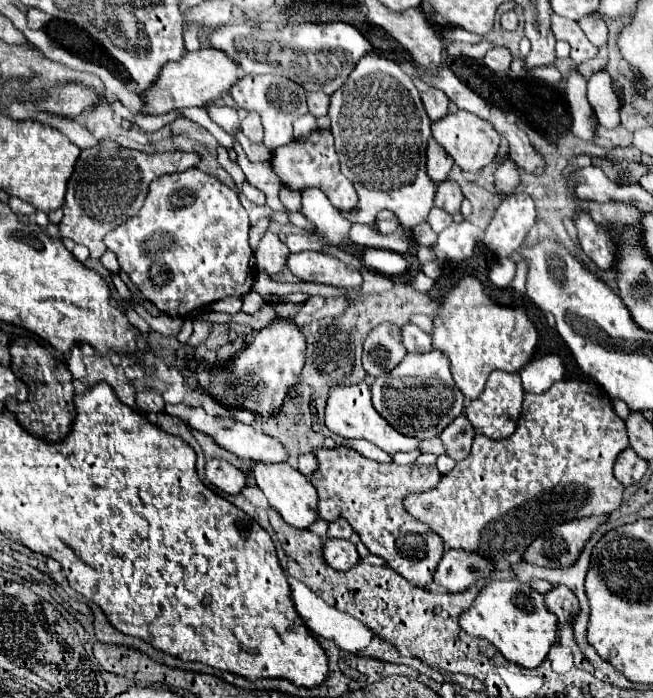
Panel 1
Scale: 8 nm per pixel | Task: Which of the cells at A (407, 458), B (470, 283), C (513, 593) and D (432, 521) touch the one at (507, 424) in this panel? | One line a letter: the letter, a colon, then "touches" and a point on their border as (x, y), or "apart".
A: apart
B: touches (487, 379)
C: apart
D: touches (514, 430)

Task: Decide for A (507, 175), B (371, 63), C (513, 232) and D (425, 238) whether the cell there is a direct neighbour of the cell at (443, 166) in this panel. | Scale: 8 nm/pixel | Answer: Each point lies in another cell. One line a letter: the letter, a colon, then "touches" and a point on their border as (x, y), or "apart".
A: apart
B: touches (425, 164)
C: apart
D: apart

